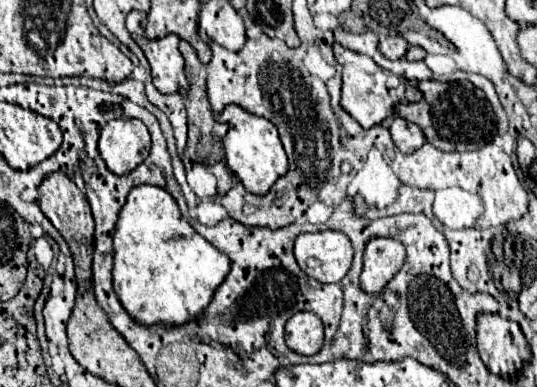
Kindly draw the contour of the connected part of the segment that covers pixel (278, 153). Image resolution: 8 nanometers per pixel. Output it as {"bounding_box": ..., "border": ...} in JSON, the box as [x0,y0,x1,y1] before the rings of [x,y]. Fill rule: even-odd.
{"bounding_box":[218,104,288,194],"border":[[[228,104],[218,120],[230,124],[230,130],[224,136],[226,162],[230,170],[240,178],[240,182],[244,184],[248,192],[266,194],[272,188],[272,184],[288,172],[288,158],[286,158],[276,126],[262,116],[246,112],[238,104]]]}

